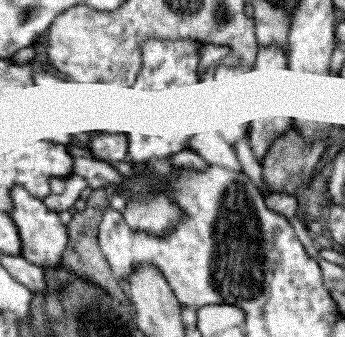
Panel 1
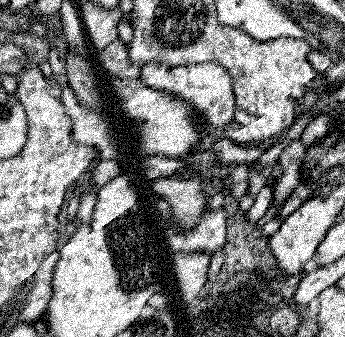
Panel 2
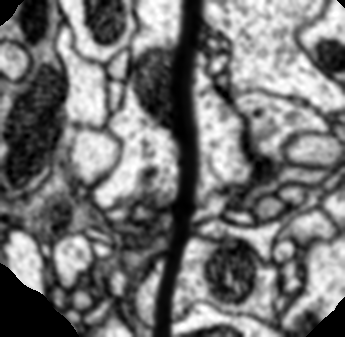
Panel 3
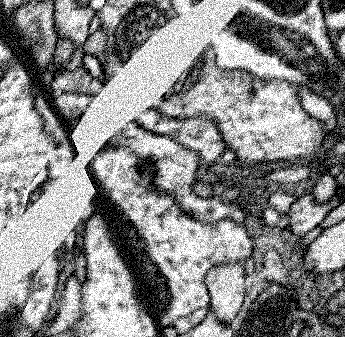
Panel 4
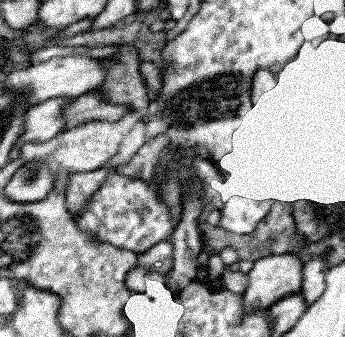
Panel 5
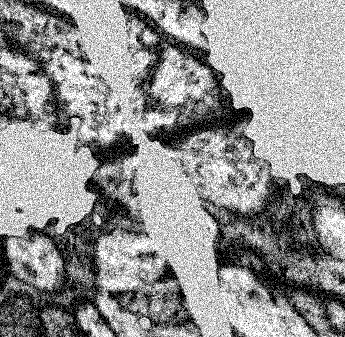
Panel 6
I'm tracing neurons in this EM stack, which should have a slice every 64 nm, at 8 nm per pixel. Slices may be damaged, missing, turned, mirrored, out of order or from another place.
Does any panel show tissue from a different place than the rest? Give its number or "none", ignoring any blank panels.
6

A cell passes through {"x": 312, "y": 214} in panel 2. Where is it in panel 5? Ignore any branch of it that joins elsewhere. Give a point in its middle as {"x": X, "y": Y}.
{"x": 272, "y": 277}

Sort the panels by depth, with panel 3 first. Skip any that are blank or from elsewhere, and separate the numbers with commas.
3, 4, 2, 1, 5

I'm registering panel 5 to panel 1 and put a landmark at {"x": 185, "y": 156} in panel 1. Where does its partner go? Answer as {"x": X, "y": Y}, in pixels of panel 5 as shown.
{"x": 142, "y": 177}

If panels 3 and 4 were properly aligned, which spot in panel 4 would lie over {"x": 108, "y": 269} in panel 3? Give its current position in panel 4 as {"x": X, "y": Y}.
{"x": 298, "y": 182}

